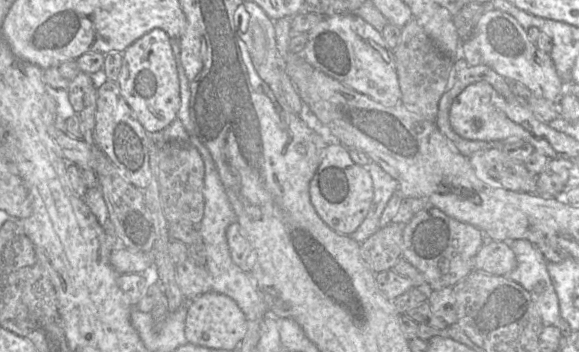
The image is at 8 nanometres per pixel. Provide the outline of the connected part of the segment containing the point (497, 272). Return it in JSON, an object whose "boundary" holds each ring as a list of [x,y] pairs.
{"boundary":[[[486,240],[474,260],[474,270],[495,276],[507,276],[517,266],[517,259],[505,242]]]}

